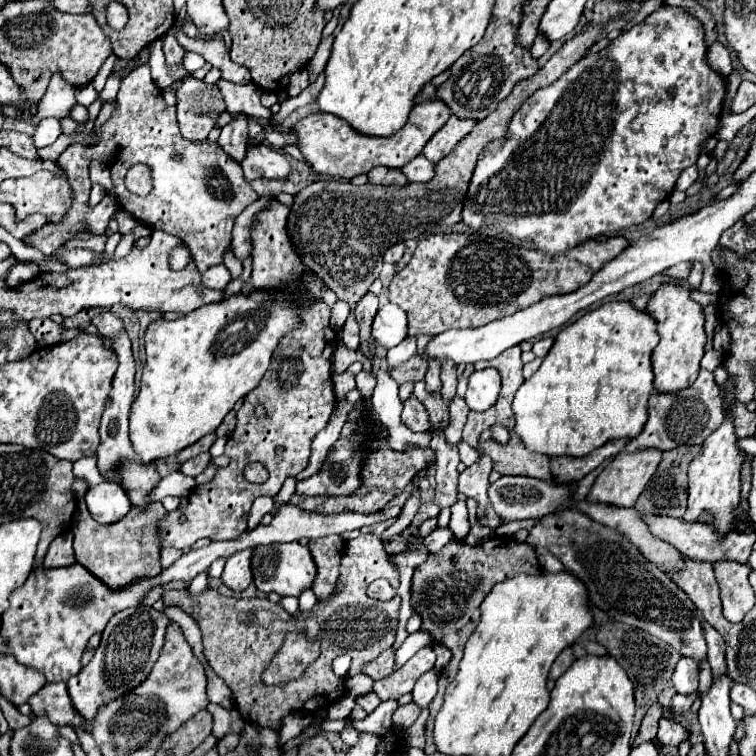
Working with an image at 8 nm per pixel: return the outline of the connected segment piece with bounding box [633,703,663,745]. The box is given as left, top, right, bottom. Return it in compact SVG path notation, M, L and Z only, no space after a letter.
M655 703L649 707L649 711L645 713L643 717L643 723L641 723L641 729L639 729L639 735L635 739L633 745L639 745L639 743L645 743L645 741L653 741L655 735L657 735L657 729L659 729L659 719L663 717L663 705Z

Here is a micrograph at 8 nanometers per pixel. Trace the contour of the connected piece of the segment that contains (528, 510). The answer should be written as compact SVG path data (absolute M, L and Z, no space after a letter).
M499 477L495 483L489 485L489 501L503 523L541 519L547 513L557 511L567 501L567 495L571 495L571 489L567 489L565 485L557 487L531 477Z

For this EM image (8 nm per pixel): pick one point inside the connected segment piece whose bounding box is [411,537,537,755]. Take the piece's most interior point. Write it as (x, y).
(447, 589)

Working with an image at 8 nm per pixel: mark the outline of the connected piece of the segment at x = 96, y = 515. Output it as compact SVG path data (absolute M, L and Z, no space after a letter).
M103 481L95 487L89 487L85 501L93 519L103 525L119 521L131 509L131 501L125 489L113 481Z

